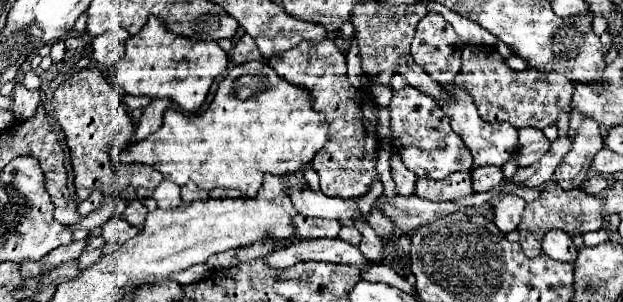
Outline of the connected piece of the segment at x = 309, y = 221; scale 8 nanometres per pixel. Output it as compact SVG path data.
M297 214L295 216L295 226L297 226L297 234L291 240L299 240L299 238L335 238L341 230L341 222L339 220L323 220L323 218L307 218Z

